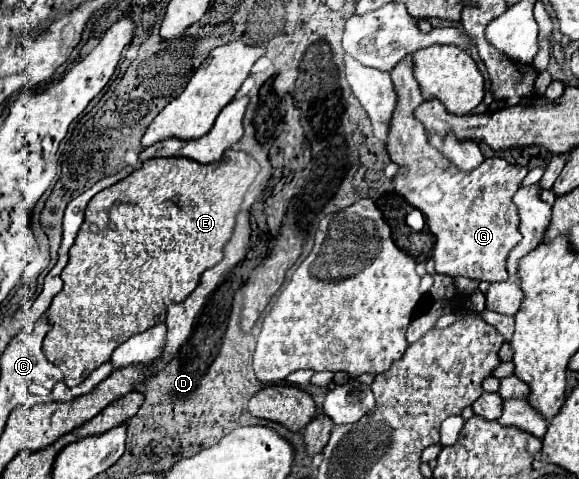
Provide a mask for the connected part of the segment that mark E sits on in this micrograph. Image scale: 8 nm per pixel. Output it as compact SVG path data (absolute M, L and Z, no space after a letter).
M226 150L224 156L218 160L218 162L212 162L212 164L198 164L198 162L192 162L192 160L186 160L186 158L150 158L142 164L140 170L132 172L128 178L116 182L114 186L98 192L92 202L88 204L88 210L86 210L86 218L84 218L84 224L80 226L80 232L78 232L78 238L74 242L74 246L70 248L70 260L68 260L68 266L62 270L62 280L64 280L64 288L62 292L52 300L46 316L48 316L48 322L52 324L50 332L46 334L44 338L44 354L46 358L58 366L64 374L62 382L66 386L78 386L84 378L90 376L92 370L96 370L98 366L102 366L104 362L108 362L110 354L122 344L126 342L130 336L134 334L140 334L160 322L164 322L164 316L166 316L166 308L168 304L178 304L182 300L188 298L188 294L198 286L198 280L202 276L204 270L216 266L220 260L222 260L222 250L226 246L226 242L230 240L232 232L234 232L234 220L236 220L236 214L240 210L240 204L242 204L242 198L248 190L248 186L252 184L252 180L256 178L260 166L258 162L244 154L244 152L236 152L236 150Z

